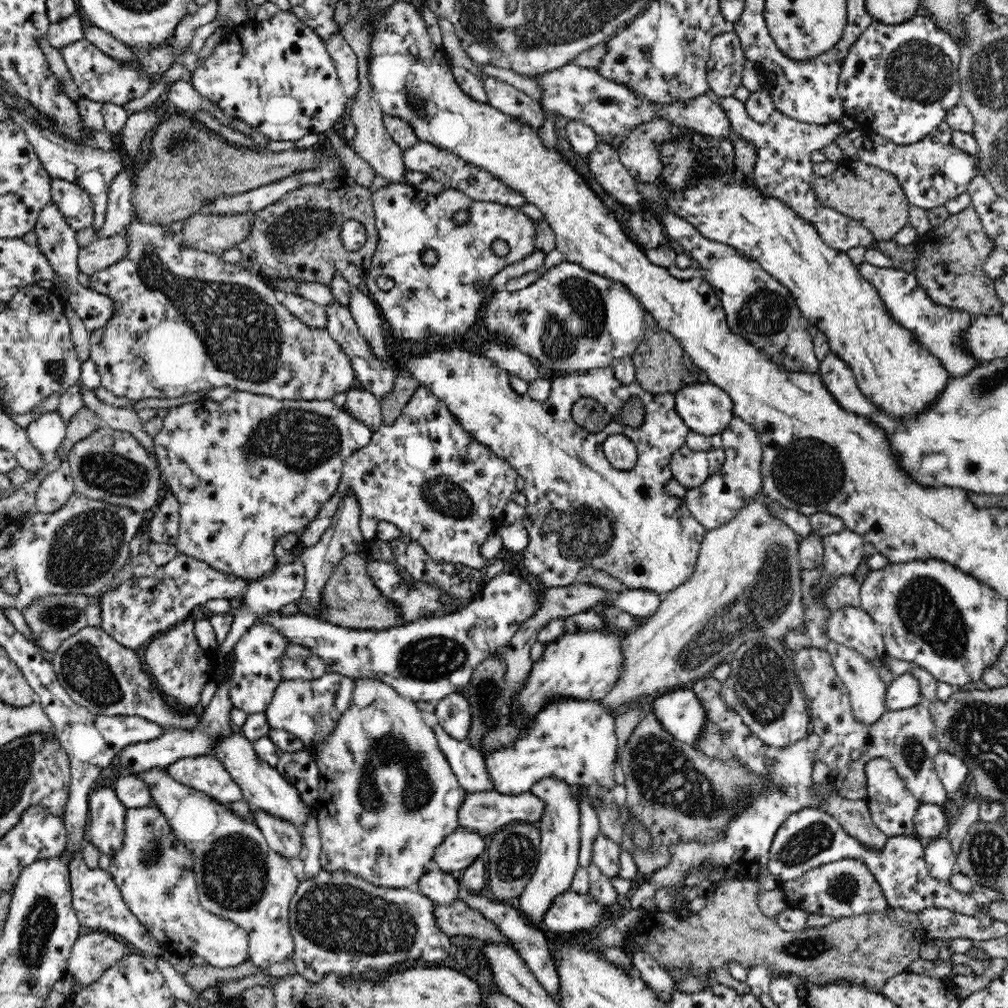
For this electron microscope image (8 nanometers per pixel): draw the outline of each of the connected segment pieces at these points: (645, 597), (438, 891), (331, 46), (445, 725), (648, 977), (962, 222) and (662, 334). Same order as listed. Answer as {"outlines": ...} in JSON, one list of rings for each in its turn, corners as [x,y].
{"outlines":[[[[628,589],[611,597],[606,603],[618,606],[620,610],[631,613],[635,617],[647,618],[658,610],[663,596],[650,590]]],[[[428,867],[417,880],[414,889],[421,895],[430,898],[434,903],[446,906],[458,897],[459,876],[457,874],[445,873],[442,870]]],[[[341,33],[332,34],[326,40],[326,48],[333,58],[335,70],[338,74],[344,94],[352,98],[360,90],[358,81],[358,61],[352,47],[344,40]]],[[[453,692],[443,700],[436,702],[435,714],[438,722],[448,735],[458,741],[464,741],[470,730],[470,703],[464,692]]],[[[642,950],[631,951],[631,953],[637,974],[658,995],[660,1002],[669,1002],[676,983],[669,976],[667,970],[660,967],[659,963],[650,953],[643,952]]],[[[971,205],[968,208],[964,208],[960,213],[950,215],[949,218],[944,220],[943,224],[940,224],[936,229],[930,230],[928,234],[930,236],[944,236],[944,246],[938,246],[940,248],[940,256],[936,256],[936,262],[926,262],[926,264],[922,262],[922,266],[916,264],[914,270],[912,270],[926,294],[936,304],[966,311],[972,317],[998,315],[1003,302],[995,291],[993,280],[984,273],[983,269],[988,255],[992,252],[993,240],[989,239],[984,232],[980,216],[976,213],[975,208]]],[[[660,325],[646,330],[646,336],[642,336],[631,359],[635,366],[635,380],[652,394],[675,393],[683,386],[698,382],[697,377],[701,371],[686,354],[680,341]]]]}

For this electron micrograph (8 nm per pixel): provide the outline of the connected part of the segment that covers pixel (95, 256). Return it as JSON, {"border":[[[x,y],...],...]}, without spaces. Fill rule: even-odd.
{"border":[[[121,235],[97,238],[88,246],[79,249],[77,256],[79,272],[84,272],[88,276],[100,272],[117,260],[122,260],[127,255],[127,248],[127,238]]]}

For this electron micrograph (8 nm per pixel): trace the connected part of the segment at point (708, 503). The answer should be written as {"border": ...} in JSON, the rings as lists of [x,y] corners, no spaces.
{"border":[[[734,415],[727,428],[721,433],[721,438],[722,450],[726,456],[724,466],[715,475],[710,475],[710,478],[698,488],[687,490],[684,498],[692,516],[707,531],[726,524],[738,514],[738,510],[746,506],[746,503],[764,494],[762,475],[760,475],[763,451],[756,430]]]}

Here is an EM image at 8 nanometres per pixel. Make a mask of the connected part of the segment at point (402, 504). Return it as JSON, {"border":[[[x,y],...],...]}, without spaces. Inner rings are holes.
{"border":[[[420,383],[416,392],[396,418],[393,426],[380,426],[371,441],[354,452],[343,465],[342,480],[332,498],[317,512],[299,536],[305,548],[316,544],[332,519],[341,499],[352,493],[359,502],[360,530],[367,542],[376,536],[378,523],[386,521],[399,528],[401,534],[422,545],[426,553],[439,564],[462,564],[476,570],[485,570],[490,561],[481,556],[480,550],[490,531],[502,526],[504,507],[512,494],[523,492],[525,483],[516,469],[479,440],[461,428],[450,409],[432,391]]]}

